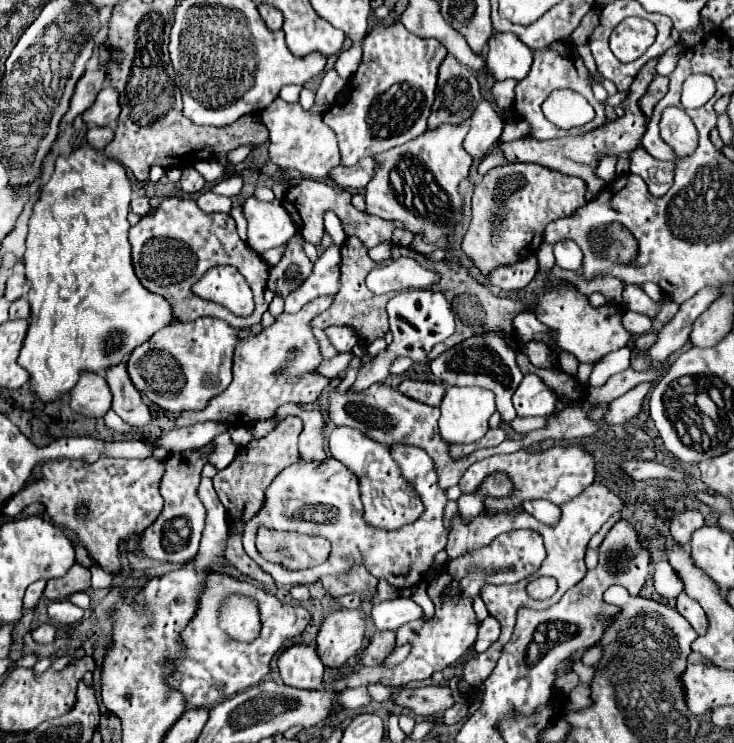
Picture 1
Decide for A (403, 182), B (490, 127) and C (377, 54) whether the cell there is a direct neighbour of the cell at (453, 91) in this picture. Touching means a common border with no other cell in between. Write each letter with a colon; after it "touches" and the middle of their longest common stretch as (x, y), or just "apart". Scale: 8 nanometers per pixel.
A: touches (447, 123)
B: touches (473, 109)
C: touches (434, 90)

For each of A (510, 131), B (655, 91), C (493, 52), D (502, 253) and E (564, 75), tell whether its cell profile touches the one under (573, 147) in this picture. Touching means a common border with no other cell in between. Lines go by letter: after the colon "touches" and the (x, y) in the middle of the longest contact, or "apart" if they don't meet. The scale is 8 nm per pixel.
A: touches (514, 139)
B: touches (641, 97)
C: apart
D: touches (556, 170)
E: touches (565, 136)

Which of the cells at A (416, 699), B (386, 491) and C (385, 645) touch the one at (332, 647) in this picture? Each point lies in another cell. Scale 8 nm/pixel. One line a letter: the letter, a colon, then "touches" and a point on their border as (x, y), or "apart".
A: apart
B: apart
C: touches (364, 643)

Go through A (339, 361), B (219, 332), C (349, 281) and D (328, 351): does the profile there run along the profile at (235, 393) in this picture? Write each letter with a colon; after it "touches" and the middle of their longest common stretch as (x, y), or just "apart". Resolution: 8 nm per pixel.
A: touches (322, 373)
B: touches (223, 390)
C: touches (321, 312)
D: touches (318, 343)

